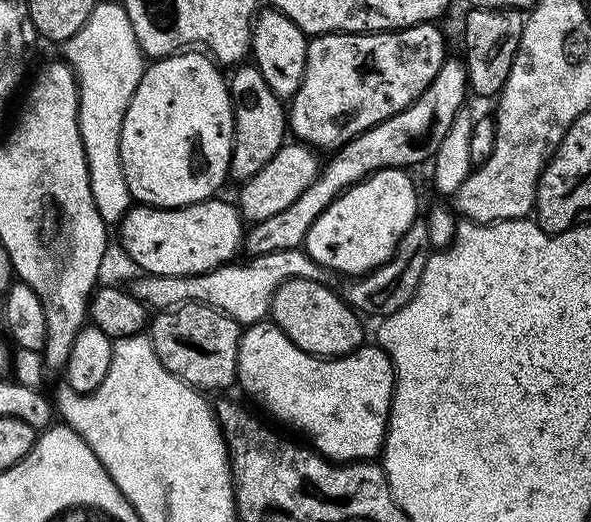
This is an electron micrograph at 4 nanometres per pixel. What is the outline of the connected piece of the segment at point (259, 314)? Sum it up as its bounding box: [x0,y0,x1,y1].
[131,247,327,328]

